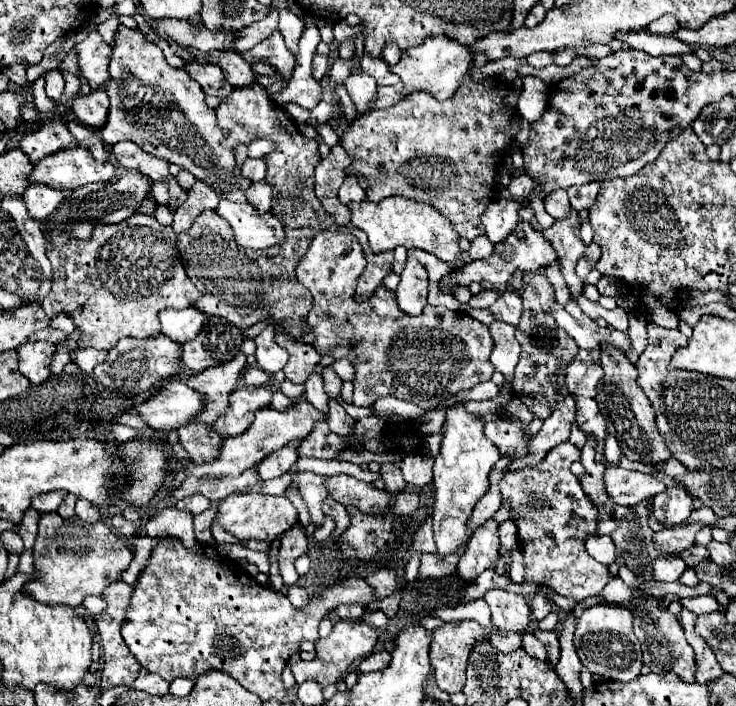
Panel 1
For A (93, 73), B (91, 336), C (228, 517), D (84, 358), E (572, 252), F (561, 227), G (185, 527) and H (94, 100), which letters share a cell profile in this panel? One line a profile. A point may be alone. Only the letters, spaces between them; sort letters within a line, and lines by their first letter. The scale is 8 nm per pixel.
A
B
C
D
E F
G
H

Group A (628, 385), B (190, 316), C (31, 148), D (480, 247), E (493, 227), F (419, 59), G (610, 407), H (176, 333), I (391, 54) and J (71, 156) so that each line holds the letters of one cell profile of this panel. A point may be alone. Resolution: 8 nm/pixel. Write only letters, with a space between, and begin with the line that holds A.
A G
B H
C
D
E
F
I
J

